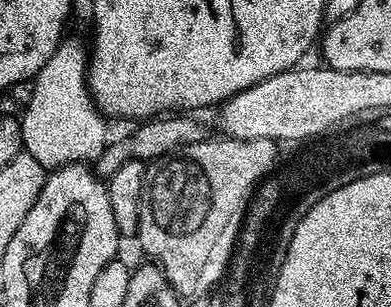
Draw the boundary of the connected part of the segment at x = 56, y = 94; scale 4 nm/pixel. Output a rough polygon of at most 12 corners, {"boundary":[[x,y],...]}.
{"boundary":[[64,38],[34,76],[23,149],[54,171],[109,141],[88,54]]}

